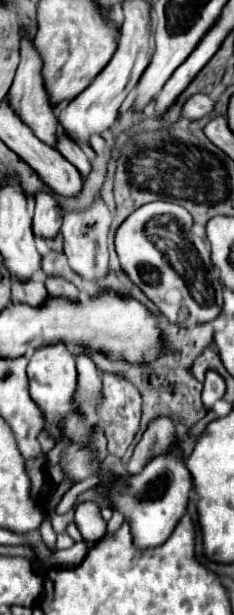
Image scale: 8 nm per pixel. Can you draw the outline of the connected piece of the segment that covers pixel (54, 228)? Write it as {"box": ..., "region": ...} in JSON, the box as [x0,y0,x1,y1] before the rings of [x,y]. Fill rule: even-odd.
{"box":[34,193,62,237],"region":[[[36,193],[34,209],[34,233],[42,237],[56,237],[62,225],[62,207],[50,193]]]}

